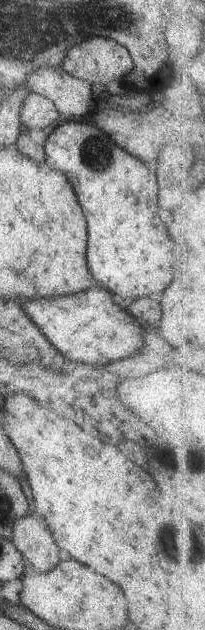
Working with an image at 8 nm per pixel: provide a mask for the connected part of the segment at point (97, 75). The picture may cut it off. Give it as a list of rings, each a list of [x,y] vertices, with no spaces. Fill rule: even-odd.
[[[90,37],[69,48],[60,67],[68,74],[88,81],[90,84],[100,82],[107,85],[108,82],[120,80],[122,76],[128,74],[132,70],[133,60],[128,49],[114,39]]]

